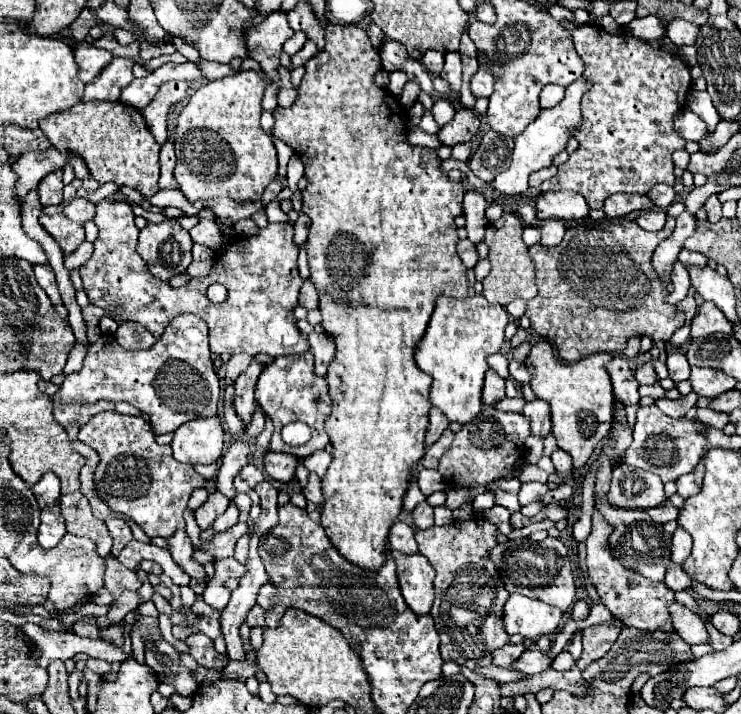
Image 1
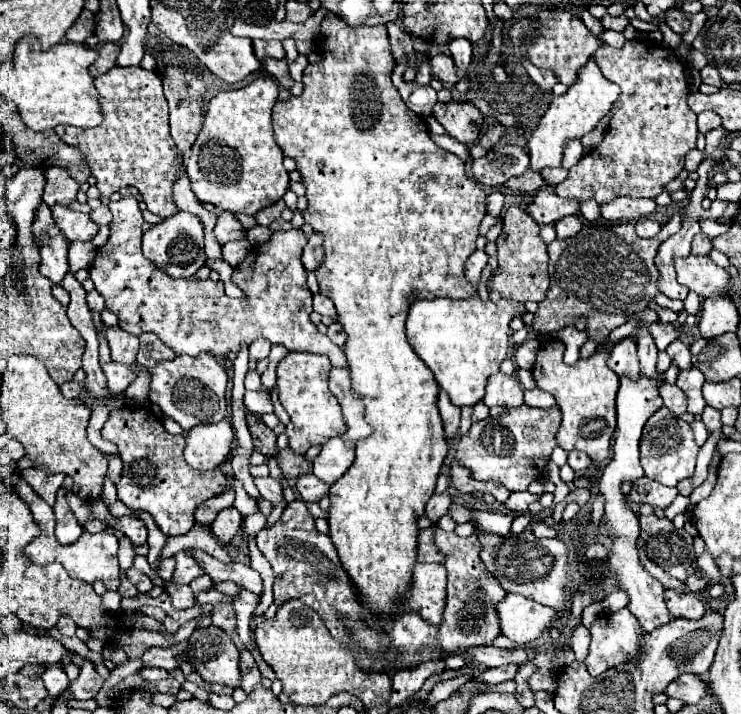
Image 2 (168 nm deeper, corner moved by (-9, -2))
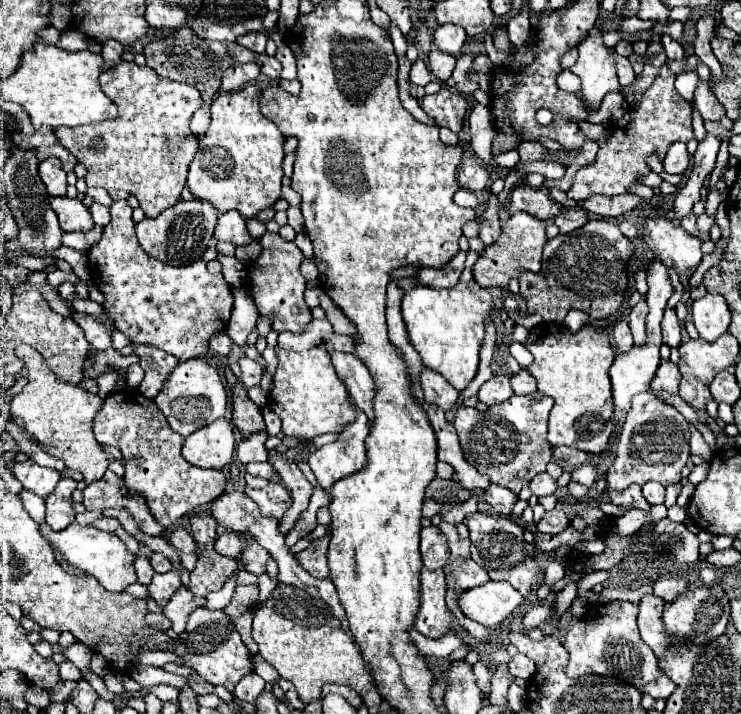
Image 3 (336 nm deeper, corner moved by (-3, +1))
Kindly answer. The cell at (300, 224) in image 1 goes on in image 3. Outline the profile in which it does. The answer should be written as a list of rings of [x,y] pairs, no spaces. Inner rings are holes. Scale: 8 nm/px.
[[[310,257],[302,261],[300,271],[302,271],[302,275],[304,275],[306,281],[314,281],[314,279],[318,279],[318,267],[316,267],[316,261],[310,259]]]

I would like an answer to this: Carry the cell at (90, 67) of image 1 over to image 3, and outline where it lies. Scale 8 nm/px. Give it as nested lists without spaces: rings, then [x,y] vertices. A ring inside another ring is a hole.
[[[106,41],[104,45],[102,45],[102,59],[104,59],[104,65],[102,65],[102,71],[106,71],[106,69],[110,69],[110,67],[114,67],[118,61],[120,61],[120,55],[122,55],[122,51],[124,51],[124,45],[122,43],[118,43],[118,41]]]

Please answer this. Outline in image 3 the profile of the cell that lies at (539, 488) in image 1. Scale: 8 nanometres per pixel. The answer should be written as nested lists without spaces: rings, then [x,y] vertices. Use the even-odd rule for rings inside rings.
[[[492,485],[484,491],[484,499],[504,517],[512,515],[512,509],[518,501],[518,495],[514,495],[514,491],[506,491],[506,487],[498,487],[498,485]]]

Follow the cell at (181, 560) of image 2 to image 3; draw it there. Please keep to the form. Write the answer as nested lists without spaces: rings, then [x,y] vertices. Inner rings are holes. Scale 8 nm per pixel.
[[[172,567],[168,573],[164,575],[154,575],[152,583],[148,585],[148,593],[150,597],[158,603],[158,605],[166,605],[168,599],[172,597],[172,593],[180,587],[180,571],[176,567]]]

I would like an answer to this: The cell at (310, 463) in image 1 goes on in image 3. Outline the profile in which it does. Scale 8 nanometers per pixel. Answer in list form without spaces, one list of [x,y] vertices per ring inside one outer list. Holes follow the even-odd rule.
[[[356,409],[356,421],[346,425],[334,443],[316,449],[308,457],[308,465],[322,489],[330,489],[338,479],[356,473],[366,465],[364,439],[368,431],[368,417]]]

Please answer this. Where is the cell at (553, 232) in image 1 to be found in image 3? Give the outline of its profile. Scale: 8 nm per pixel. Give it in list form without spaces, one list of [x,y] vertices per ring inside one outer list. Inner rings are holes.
[[[580,207],[576,209],[564,209],[560,215],[554,217],[554,225],[560,229],[560,233],[570,233],[578,227],[582,227],[588,221],[588,213]]]

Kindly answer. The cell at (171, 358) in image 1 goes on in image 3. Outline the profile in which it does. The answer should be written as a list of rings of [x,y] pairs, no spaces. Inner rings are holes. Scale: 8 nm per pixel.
[[[188,359],[184,363],[178,363],[156,397],[158,409],[166,415],[170,427],[182,437],[194,433],[198,427],[206,427],[210,421],[224,417],[226,401],[226,389],[220,381],[218,371],[204,359]]]

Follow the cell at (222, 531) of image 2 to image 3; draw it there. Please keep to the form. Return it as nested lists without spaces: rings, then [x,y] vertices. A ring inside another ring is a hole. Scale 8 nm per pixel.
[[[222,531],[222,535],[218,537],[214,549],[220,555],[228,555],[228,557],[238,557],[244,549],[244,537],[240,533],[232,533],[232,531]]]

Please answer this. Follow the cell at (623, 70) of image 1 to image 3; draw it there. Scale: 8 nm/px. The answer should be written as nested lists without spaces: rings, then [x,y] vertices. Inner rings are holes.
[[[662,65],[654,83],[642,95],[640,105],[636,105],[634,111],[626,111],[622,119],[616,119],[612,123],[612,135],[606,141],[606,145],[600,147],[596,159],[580,167],[580,171],[574,175],[572,187],[566,191],[570,199],[582,201],[594,193],[602,193],[602,195],[628,193],[632,185],[642,183],[642,177],[652,171],[646,163],[650,155],[656,155],[660,161],[664,161],[666,151],[672,143],[694,139],[692,107],[674,89],[674,79],[676,75],[668,69],[668,65]]]

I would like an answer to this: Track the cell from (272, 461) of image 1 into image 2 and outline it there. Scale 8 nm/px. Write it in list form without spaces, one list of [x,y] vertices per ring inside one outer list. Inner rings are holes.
[[[246,410],[246,422],[248,422],[248,430],[254,438],[254,446],[256,450],[260,450],[262,454],[266,456],[272,456],[274,454],[274,444],[276,444],[276,438],[274,438],[274,432],[260,420],[256,418],[252,412]]]

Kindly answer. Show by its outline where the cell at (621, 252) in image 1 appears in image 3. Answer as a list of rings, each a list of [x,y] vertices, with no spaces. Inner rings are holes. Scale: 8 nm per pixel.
[[[604,219],[588,221],[580,229],[572,231],[568,235],[558,235],[546,243],[540,273],[522,273],[520,275],[520,295],[526,299],[528,313],[540,315],[548,323],[562,323],[570,309],[584,311],[592,319],[616,317],[620,311],[620,305],[632,291],[634,273],[636,273],[636,265],[632,265],[634,263],[632,257],[634,257],[634,243],[622,235],[622,231],[618,229],[616,223],[610,223]]]

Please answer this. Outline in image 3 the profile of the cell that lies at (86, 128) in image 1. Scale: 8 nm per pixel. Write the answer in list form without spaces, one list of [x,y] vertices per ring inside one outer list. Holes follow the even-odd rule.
[[[120,61],[112,69],[104,71],[100,75],[100,89],[118,105],[118,117],[86,127],[56,127],[56,137],[88,169],[88,187],[102,187],[106,191],[124,189],[140,201],[146,217],[158,217],[164,209],[174,207],[180,201],[180,193],[186,185],[188,167],[194,159],[194,153],[198,151],[198,139],[190,133],[188,123],[192,113],[202,105],[200,93],[186,83],[160,79],[150,67],[136,65],[134,61]]]

